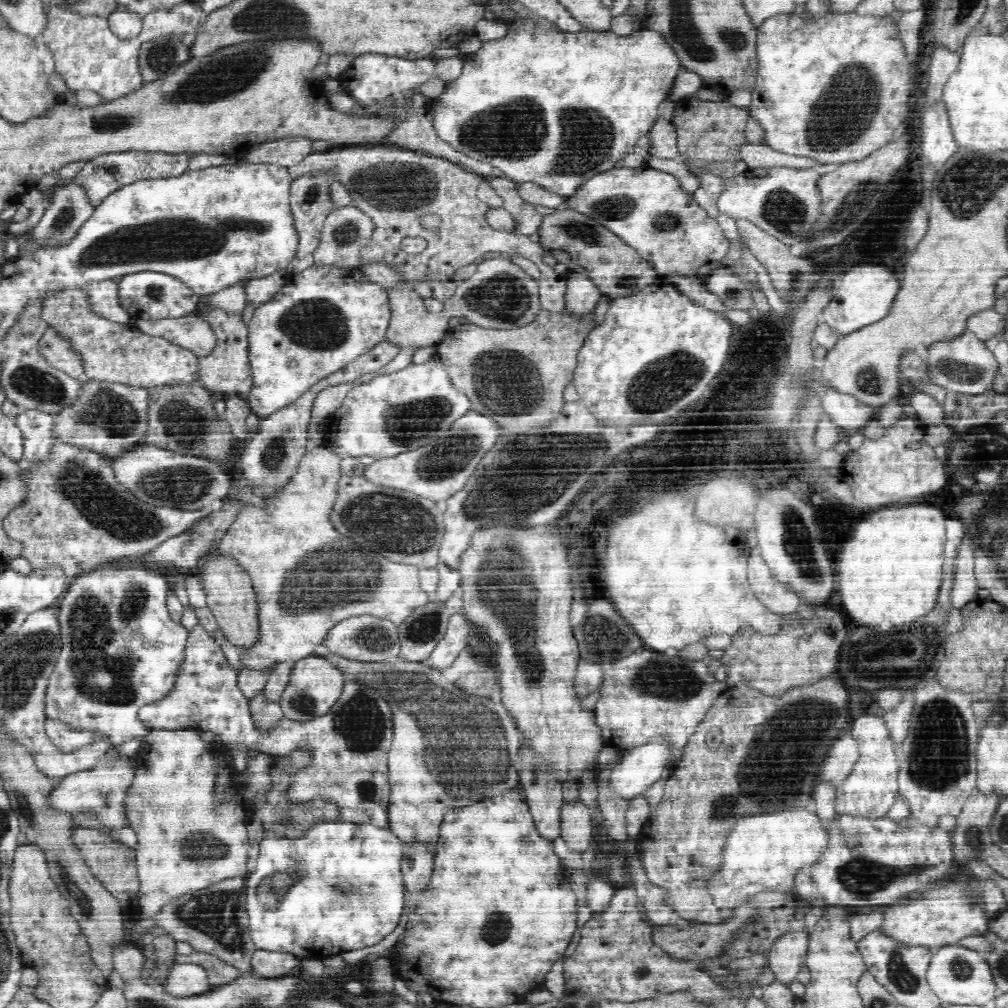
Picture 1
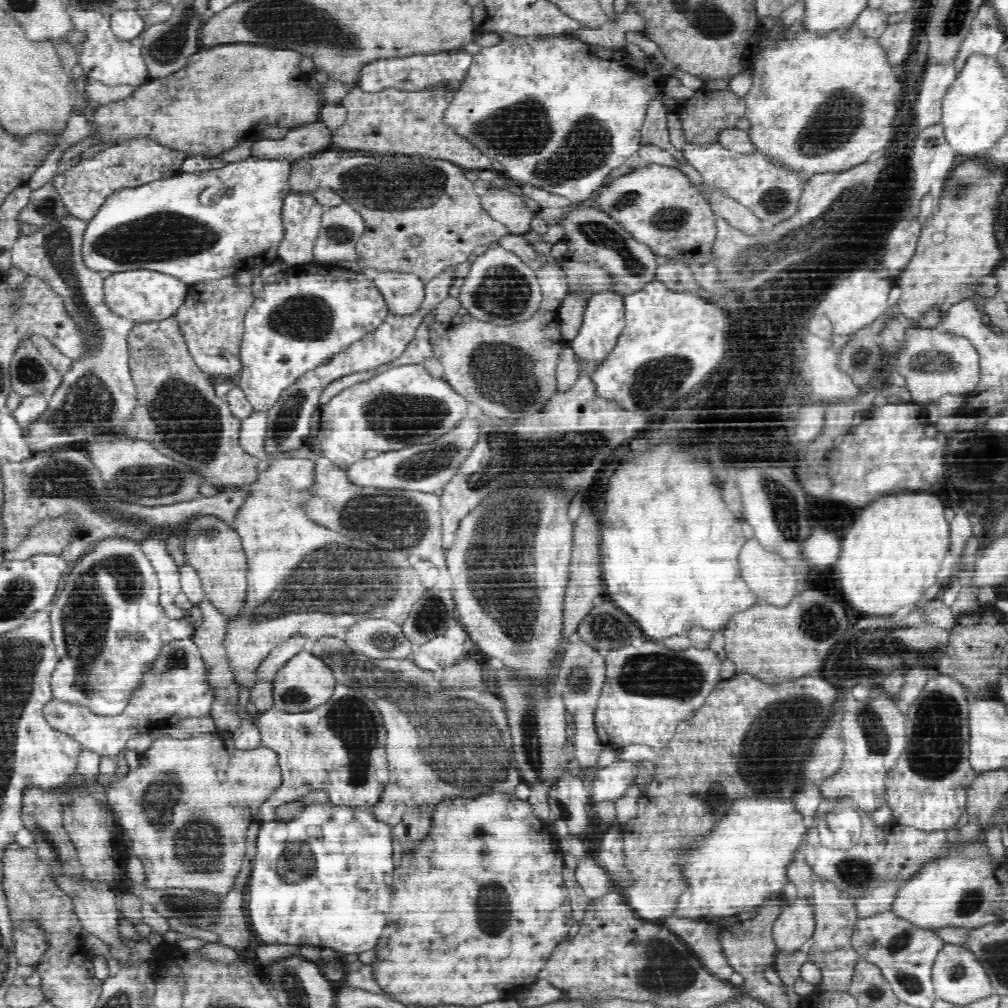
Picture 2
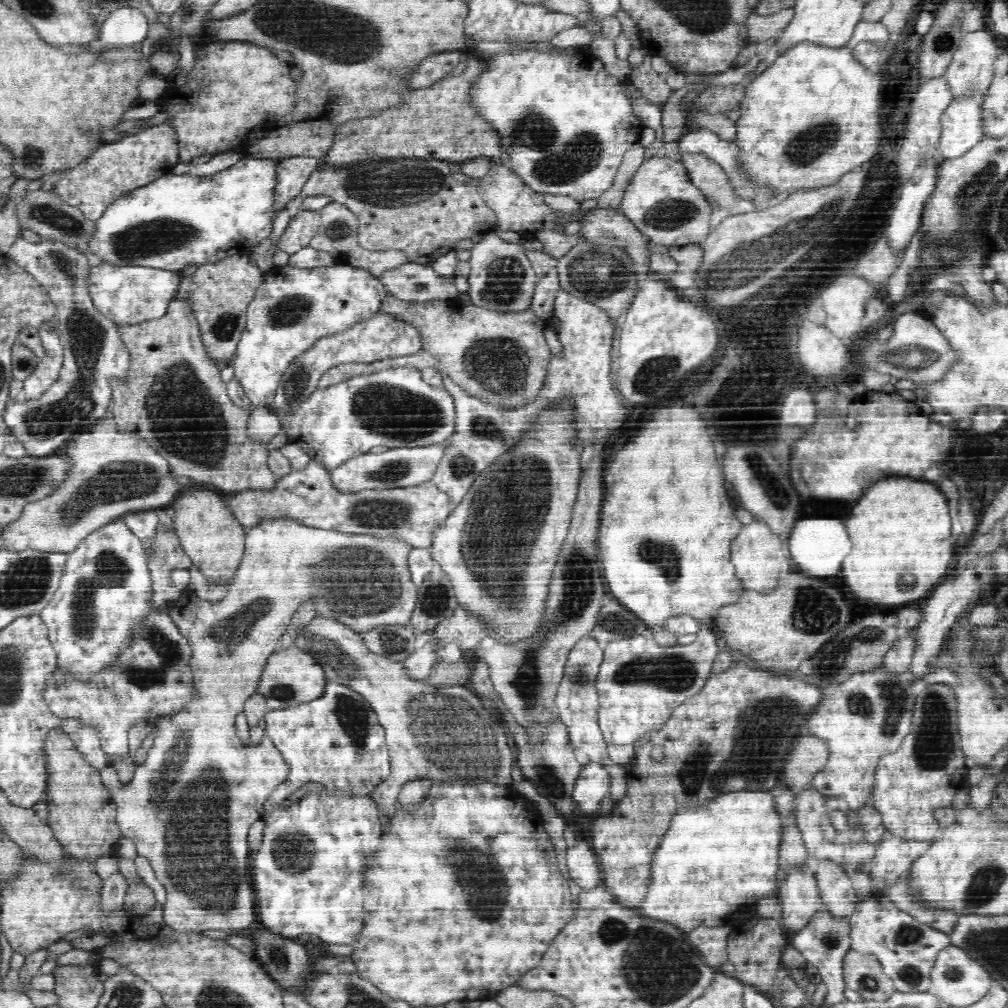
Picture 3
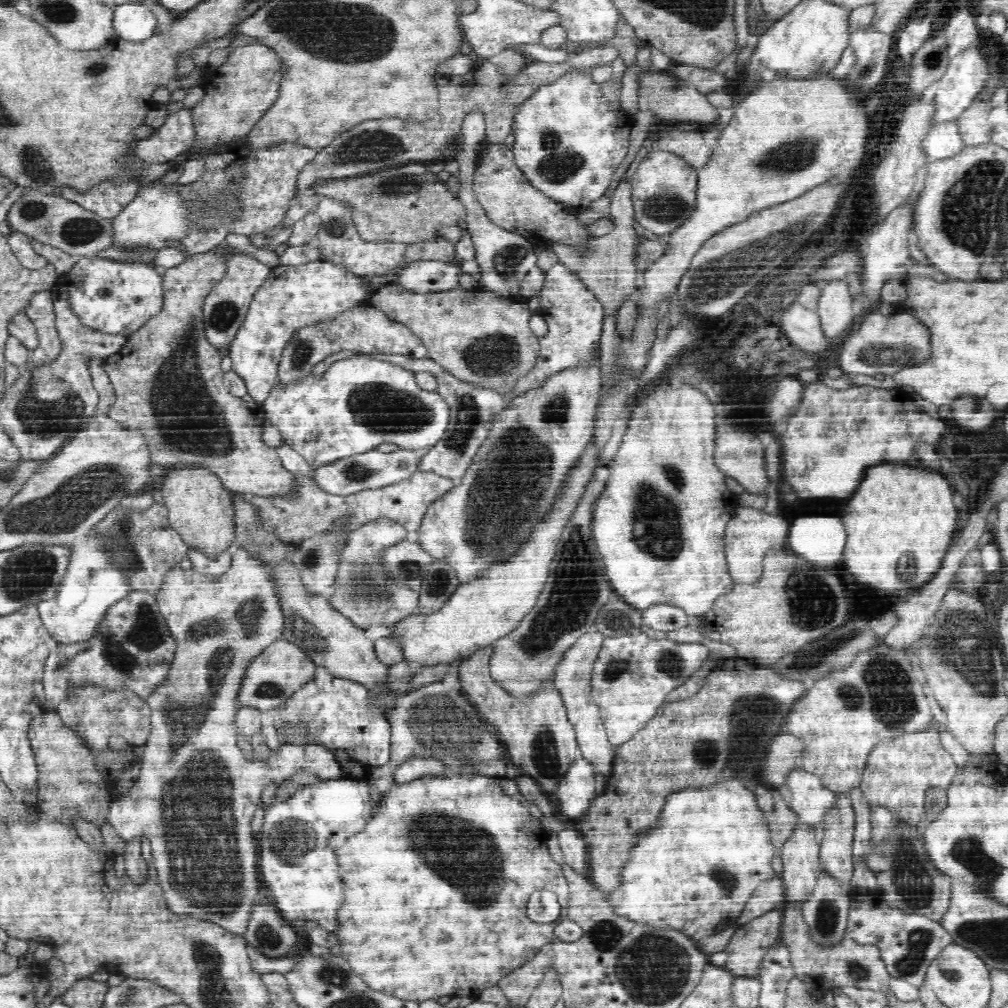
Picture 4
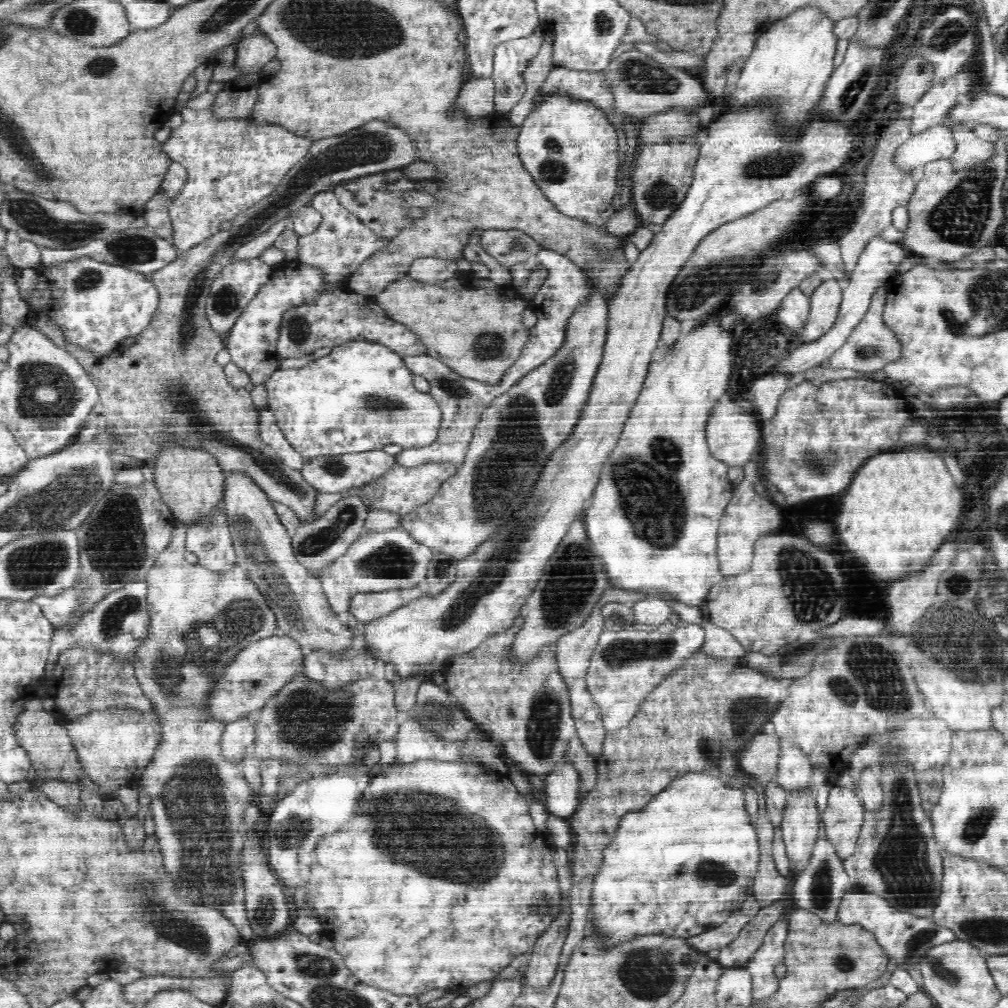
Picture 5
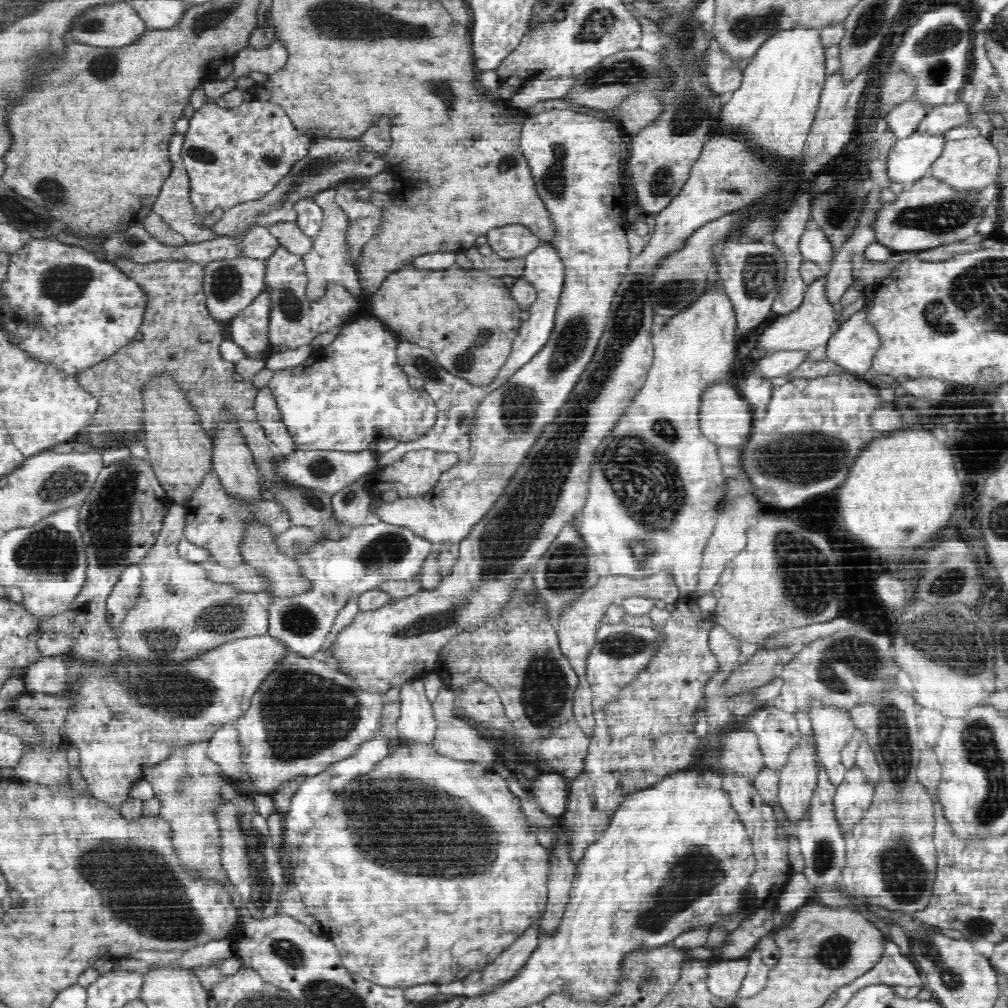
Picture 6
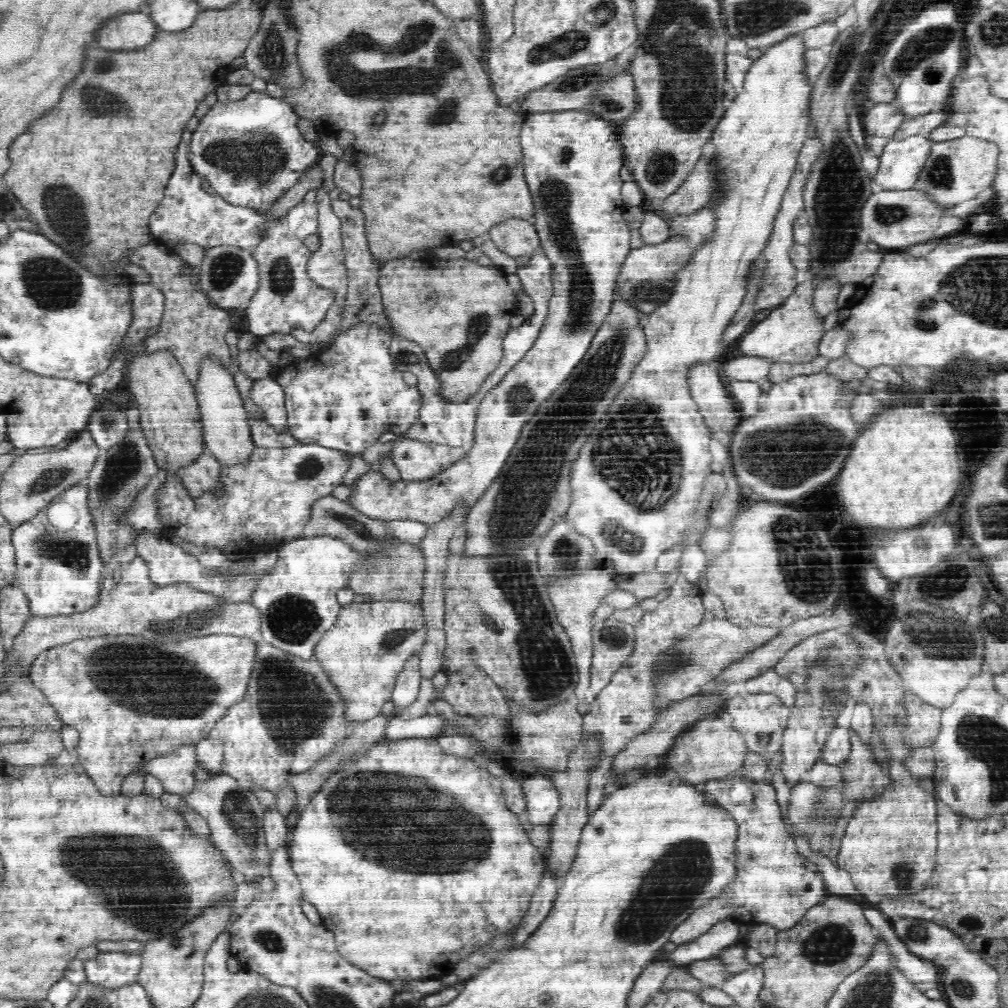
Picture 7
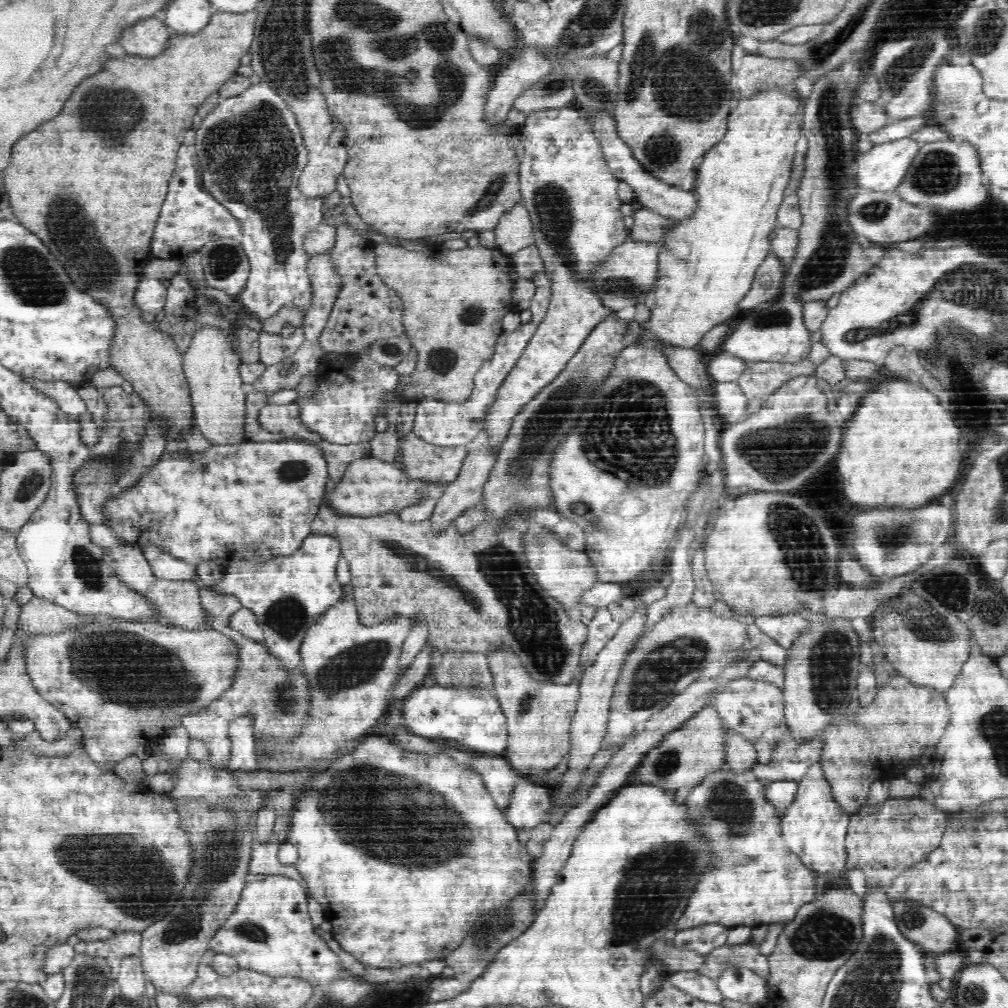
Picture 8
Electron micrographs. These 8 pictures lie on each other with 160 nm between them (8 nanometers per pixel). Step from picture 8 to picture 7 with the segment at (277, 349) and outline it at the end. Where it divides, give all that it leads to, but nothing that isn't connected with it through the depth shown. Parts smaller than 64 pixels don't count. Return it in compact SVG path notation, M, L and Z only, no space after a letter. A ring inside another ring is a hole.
M336 197L331 199L331 207L335 214L340 217L341 222L341 239L345 252L344 264L346 265L348 275L348 288L345 300L346 308L342 312L344 313L342 324L340 324L340 328L338 328L338 332L336 332L334 338L326 340L326 342L314 342L314 344L300 346L300 349L307 348L312 353L328 348L342 331L347 331L351 326L358 323L378 324L378 327L392 332L389 320L384 314L384 307L381 301L381 290L379 287L380 266L377 265L368 248L367 236L365 235L364 213L360 209L360 206L352 207L348 201Z

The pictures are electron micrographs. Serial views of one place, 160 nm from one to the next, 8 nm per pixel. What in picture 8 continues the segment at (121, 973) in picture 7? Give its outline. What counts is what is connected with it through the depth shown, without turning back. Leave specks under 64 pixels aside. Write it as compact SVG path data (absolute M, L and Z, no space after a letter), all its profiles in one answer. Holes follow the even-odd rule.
M118 931L111 934L108 939L94 940L94 942L81 940L74 950L77 954L100 955L116 966L126 956L139 956L140 948L141 932Z

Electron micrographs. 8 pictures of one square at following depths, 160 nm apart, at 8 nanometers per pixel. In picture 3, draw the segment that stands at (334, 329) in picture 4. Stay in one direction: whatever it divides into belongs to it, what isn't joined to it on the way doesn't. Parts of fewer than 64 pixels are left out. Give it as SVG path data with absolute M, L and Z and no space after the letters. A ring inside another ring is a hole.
M382 311L372 314L366 319L352 323L346 330L339 331L338 334L323 335L318 338L311 347L303 351L294 362L287 367L275 394L275 398L270 405L270 409L275 412L275 416L282 420L282 414L298 410L299 402L306 400L310 394L319 387L320 380L327 374L332 366L338 364L350 364L350 362L376 362L376 360L406 356L412 353L420 353L423 350L422 339L418 334L418 329L408 321L402 321L398 317L390 316Z

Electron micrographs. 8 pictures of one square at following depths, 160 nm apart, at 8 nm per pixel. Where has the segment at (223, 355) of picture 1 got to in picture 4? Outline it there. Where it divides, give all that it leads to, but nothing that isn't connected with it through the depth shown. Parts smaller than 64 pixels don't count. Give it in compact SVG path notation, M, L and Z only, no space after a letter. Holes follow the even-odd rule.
M237 251L227 256L225 265L224 276L205 298L205 304L202 307L206 339L218 348L227 347L234 340L239 327L246 318L254 293L266 282L272 272L271 268L255 257Z

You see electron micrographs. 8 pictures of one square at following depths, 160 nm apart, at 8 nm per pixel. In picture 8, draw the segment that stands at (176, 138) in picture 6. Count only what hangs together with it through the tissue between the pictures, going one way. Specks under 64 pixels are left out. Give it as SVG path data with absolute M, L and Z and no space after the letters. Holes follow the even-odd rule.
M184 144L178 150L176 172L172 176L166 202L162 206L158 224L153 232L150 256L162 260L184 259L189 252L200 251L207 242L226 237L240 239L240 234L242 234L242 225L202 186L200 171L194 167L190 150Z

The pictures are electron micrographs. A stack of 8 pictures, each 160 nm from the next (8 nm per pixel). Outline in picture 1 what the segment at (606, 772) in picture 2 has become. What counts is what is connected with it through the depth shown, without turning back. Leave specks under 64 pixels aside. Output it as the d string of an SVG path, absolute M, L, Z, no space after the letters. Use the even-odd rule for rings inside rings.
M658 738L624 752L607 778L611 792L628 800L644 795L654 782L662 778L664 768L672 764L668 746L669 742L666 744Z

